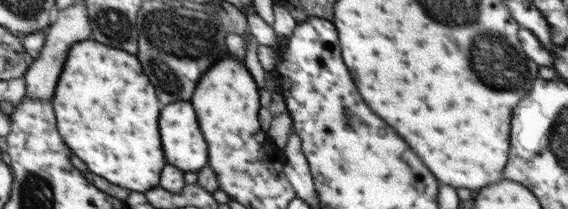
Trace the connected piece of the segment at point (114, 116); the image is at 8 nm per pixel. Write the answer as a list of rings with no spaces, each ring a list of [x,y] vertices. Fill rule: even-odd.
[[[95,40],[77,44],[77,48],[73,48],[73,56],[69,56],[69,68],[65,68],[65,80],[61,80],[61,88],[57,88],[57,96],[52,96],[52,100],[57,100],[57,124],[61,124],[65,144],[77,152],[89,171],[128,191],[145,193],[159,184],[159,176],[165,166],[159,138],[161,104],[153,84],[143,74],[137,56]]]

